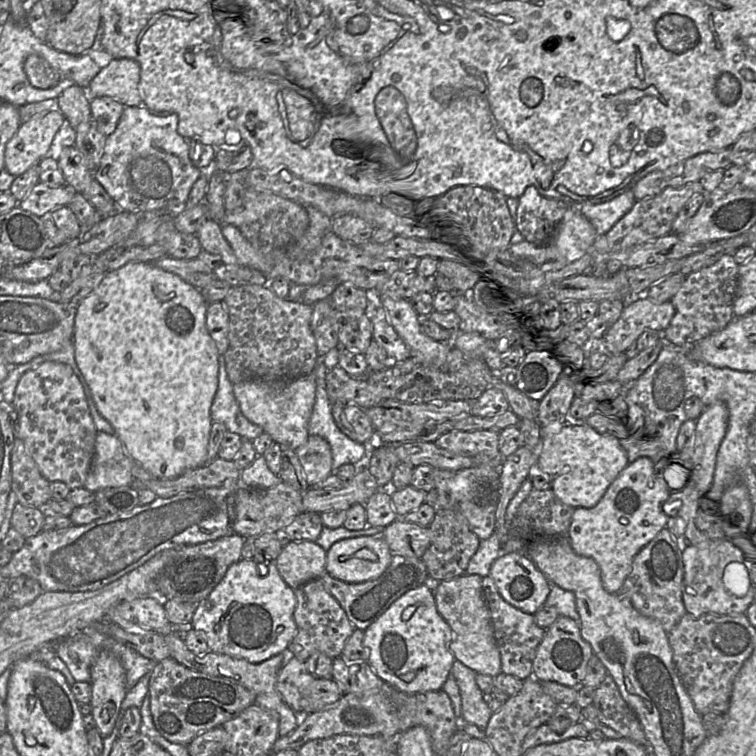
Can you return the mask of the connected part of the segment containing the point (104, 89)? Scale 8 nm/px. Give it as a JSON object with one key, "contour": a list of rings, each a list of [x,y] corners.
{"contour":[[[106,58],[104,66],[86,89],[90,99],[109,97],[125,107],[142,105],[140,65],[129,58]]]}

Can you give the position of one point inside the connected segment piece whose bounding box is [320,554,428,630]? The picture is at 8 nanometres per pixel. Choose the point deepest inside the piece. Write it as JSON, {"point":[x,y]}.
{"point":[364,602]}

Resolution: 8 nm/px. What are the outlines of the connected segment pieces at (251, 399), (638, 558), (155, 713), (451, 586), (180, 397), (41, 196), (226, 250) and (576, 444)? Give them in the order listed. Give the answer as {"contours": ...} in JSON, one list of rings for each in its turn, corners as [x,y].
{"contours":[[[[314,372],[291,380],[267,381],[249,379],[232,384],[233,394],[241,413],[251,423],[261,427],[274,443],[295,451],[308,438],[308,425],[316,397]]],[[[665,527],[635,556],[622,589],[616,594],[626,595],[635,610],[643,616],[658,620],[669,634],[687,613],[682,599],[683,581],[682,553]]],[[[172,658],[158,662],[149,680],[150,710],[159,733],[175,744],[187,745],[205,731],[222,726],[255,703],[255,694],[242,685],[223,677],[193,671]]],[[[475,574],[440,581],[434,598],[438,613],[452,630],[450,649],[455,659],[476,673],[495,677],[501,673],[501,658],[481,582],[482,577]]],[[[128,263],[104,274],[96,288],[77,307],[73,334],[75,361],[88,385],[95,407],[99,414],[111,424],[115,435],[122,442],[125,451],[134,463],[139,464],[155,479],[174,479],[206,463],[212,424],[210,408],[218,387],[219,370],[217,348],[206,329],[207,306],[200,290],[179,276],[160,269],[155,263]]],[[[39,182],[17,206],[42,218],[50,215],[57,207],[69,206],[74,194],[75,192],[67,185],[49,187]]],[[[212,219],[202,223],[196,233],[203,251],[220,257],[224,265],[239,265],[238,260],[221,232],[222,225]]],[[[553,422],[540,427],[542,449],[537,467],[551,484],[555,496],[575,509],[596,506],[608,487],[627,467],[619,442],[602,438],[590,425],[564,425]]]]}

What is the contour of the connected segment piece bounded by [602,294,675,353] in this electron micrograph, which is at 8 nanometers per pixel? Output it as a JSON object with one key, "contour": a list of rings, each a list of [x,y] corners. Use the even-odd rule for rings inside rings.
{"contour":[[[645,294],[631,303],[625,303],[619,319],[602,337],[611,353],[625,350],[645,331],[663,332],[675,314],[671,301],[654,303]]]}

